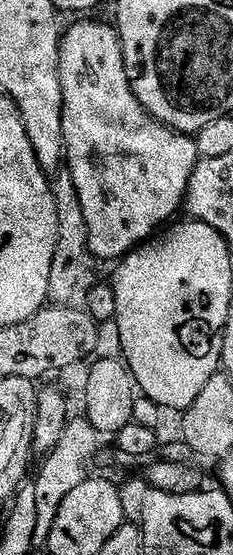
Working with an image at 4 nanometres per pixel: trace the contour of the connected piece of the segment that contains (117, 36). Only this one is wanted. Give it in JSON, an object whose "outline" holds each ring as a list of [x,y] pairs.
{"outline":[[[77,19],[73,26],[68,26],[67,32],[61,39],[61,86],[65,96],[65,114],[63,115],[63,131],[65,132],[65,144],[67,146],[67,168],[75,172],[77,184],[81,186],[79,194],[84,197],[86,225],[89,228],[89,247],[94,258],[98,262],[113,261],[124,258],[133,252],[142,243],[148,242],[154,236],[153,232],[176,211],[181,209],[189,192],[190,182],[194,179],[199,162],[197,142],[192,136],[178,133],[176,129],[169,128],[162,121],[156,121],[141,103],[135,91],[129,68],[125,66],[125,48],[121,45],[121,34],[112,24],[104,25],[101,21],[85,21],[89,19]]]}

